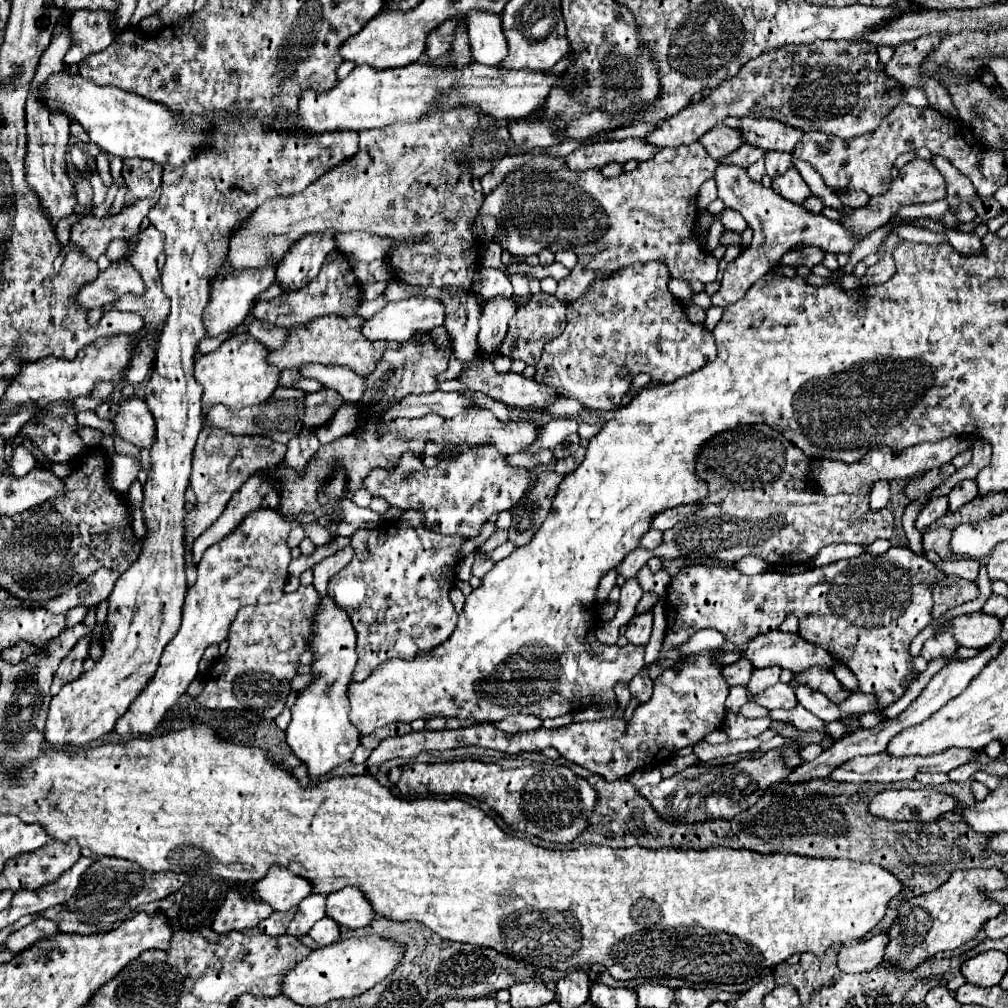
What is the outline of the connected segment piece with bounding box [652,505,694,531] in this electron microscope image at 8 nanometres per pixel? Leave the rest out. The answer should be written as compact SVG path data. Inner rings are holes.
M680 505L680 507L672 507L672 509L666 509L662 511L660 515L656 513L654 519L652 519L652 529L658 529L658 531L666 531L670 527L674 527L678 521L686 519L688 515L692 515L694 509L692 505Z

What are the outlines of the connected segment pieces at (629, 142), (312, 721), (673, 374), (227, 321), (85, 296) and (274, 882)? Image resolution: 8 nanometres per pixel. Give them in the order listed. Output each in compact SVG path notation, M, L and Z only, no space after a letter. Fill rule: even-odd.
M646 137L642 139L622 139L622 141L606 141L606 143L596 143L594 147L580 147L576 149L574 153L570 153L566 159L564 159L564 165L570 169L570 171L588 171L588 169L602 169L610 163L626 163L630 159L634 161L648 161L656 155L656 151L660 151L656 145L648 143Z
M324 595L318 601L310 625L308 649L314 657L310 665L314 679L296 693L296 701L292 705L292 721L286 729L286 741L294 755L304 761L312 779L316 775L330 773L334 767L350 761L356 745L360 743L360 733L348 719L350 703L346 697L346 687L358 659L356 631L352 627L350 615L340 609L330 595Z
M636 263L626 267L626 271L612 275L608 283L600 283L596 291L588 291L588 295L582 295L576 303L570 303L566 309L566 331L546 343L536 365L534 379L554 385L564 397L580 401L590 411L608 413L616 411L624 403L624 397L632 389L634 377L640 373L646 373L654 383L664 385L712 363L712 359L716 359L716 343L712 333L702 323L688 321L684 305L668 293L668 279L670 275L664 263Z
M228 259L222 261L220 271L210 279L210 299L202 315L202 325L208 337L218 337L222 333L232 335L240 325L244 325L254 305L254 299L274 283L276 267L272 265L274 263L268 263L266 267L260 267L260 269L236 269L228 263Z
M120 259L94 281L82 285L74 295L74 303L82 309L96 309L106 303L114 303L124 293L144 293L144 281L138 271L126 263L126 259Z
M272 867L264 879L254 883L256 897L270 903L274 911L290 911L304 897L312 895L312 883L304 877L290 875L282 867Z

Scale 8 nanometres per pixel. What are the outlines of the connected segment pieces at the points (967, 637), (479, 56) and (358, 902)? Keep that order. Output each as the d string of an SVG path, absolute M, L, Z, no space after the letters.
M982 611L956 615L948 621L948 627L952 629L952 635L958 645L974 649L982 649L984 645L992 643L992 639L996 639L1002 631L1000 619L986 615Z
M472 9L466 15L466 25L474 61L484 65L500 63L500 59L506 55L506 39L500 27L500 15L492 11Z
M346 887L328 895L326 915L332 917L338 925L360 929L368 925L376 913L372 911L372 903L362 891L356 891L356 887Z

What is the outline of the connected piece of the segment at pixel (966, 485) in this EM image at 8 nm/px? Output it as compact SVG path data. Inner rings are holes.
M966 479L966 481L960 481L950 493L948 493L948 499L950 499L950 511L956 511L958 507L962 507L964 503L968 503L972 497L978 495L978 487L976 487L976 479Z

